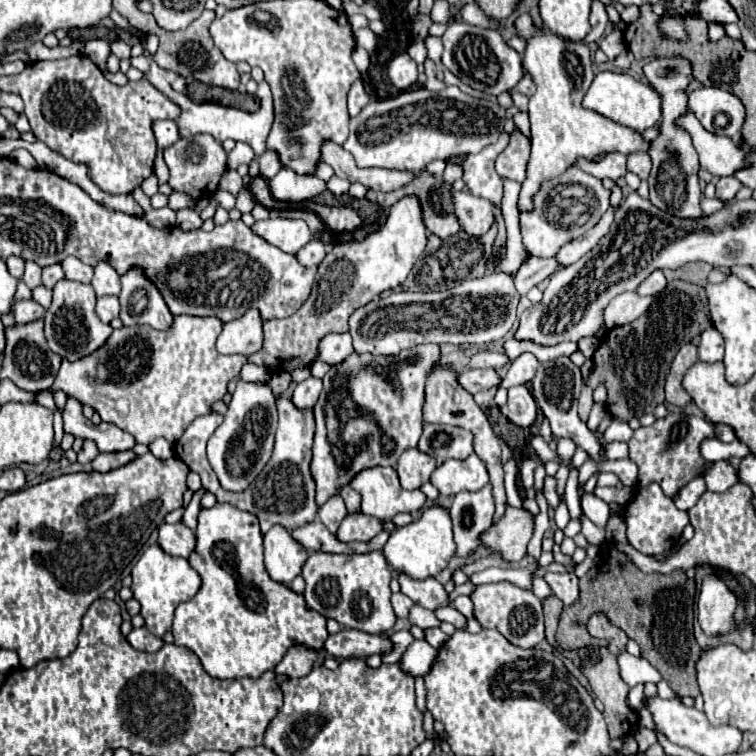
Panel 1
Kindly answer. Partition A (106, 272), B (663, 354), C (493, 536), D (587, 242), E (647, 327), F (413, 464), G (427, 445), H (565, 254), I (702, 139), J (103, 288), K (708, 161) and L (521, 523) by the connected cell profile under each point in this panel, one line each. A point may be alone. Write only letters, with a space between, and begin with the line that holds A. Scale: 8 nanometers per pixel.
A J
B E
C L
D H
F
G
I K

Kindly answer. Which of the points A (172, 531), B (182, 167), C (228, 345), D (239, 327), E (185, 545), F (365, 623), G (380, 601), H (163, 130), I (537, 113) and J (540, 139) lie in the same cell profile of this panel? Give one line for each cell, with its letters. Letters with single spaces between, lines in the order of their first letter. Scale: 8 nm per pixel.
A E
B
C D
F G
H
I J

